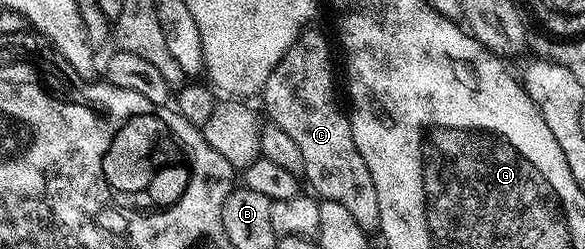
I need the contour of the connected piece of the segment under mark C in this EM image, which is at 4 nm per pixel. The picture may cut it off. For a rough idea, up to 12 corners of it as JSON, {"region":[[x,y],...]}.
{"region":[[302,30],[263,91],[318,199],[365,231],[375,180],[337,99],[329,42]]}

